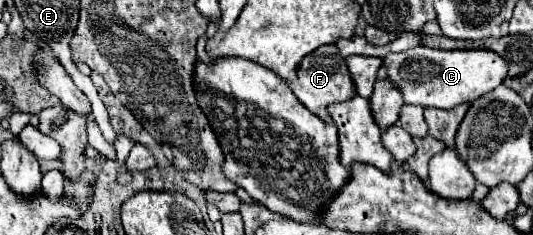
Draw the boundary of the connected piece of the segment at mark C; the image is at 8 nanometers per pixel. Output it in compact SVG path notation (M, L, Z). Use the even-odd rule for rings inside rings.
M428 46L410 48L398 54L390 52L384 56L384 68L388 80L402 92L404 102L442 110L480 98L500 86L508 72L504 58L490 50L436 50Z

